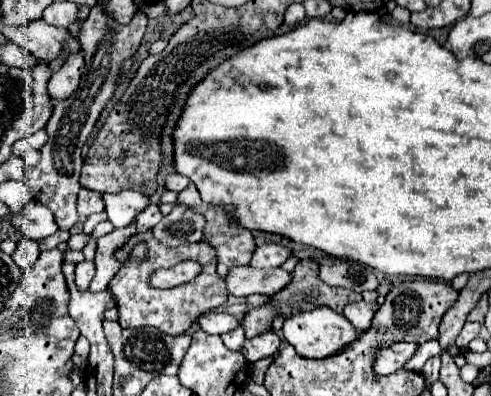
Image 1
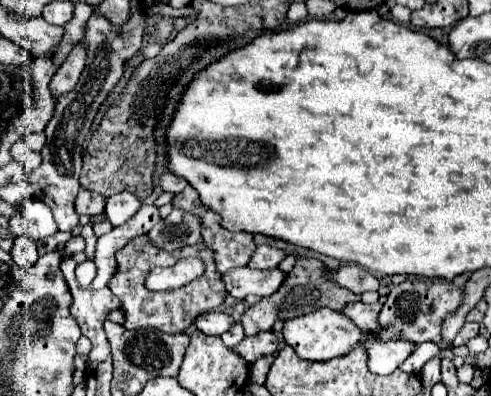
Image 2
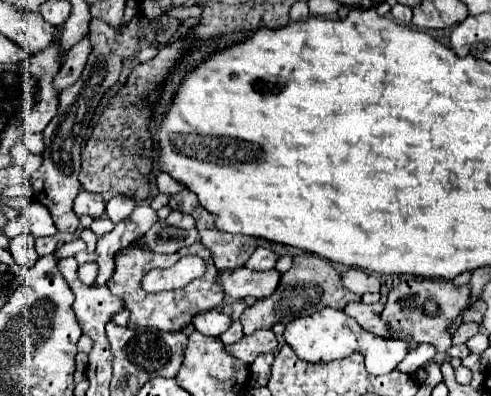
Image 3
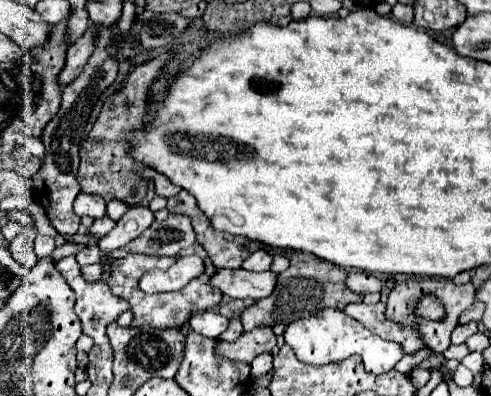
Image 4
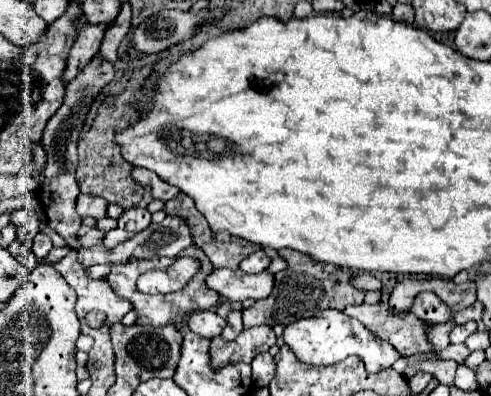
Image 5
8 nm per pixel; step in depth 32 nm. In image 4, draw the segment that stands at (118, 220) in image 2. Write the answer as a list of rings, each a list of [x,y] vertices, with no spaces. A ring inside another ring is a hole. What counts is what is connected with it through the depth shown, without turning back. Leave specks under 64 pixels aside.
[[[110,200],[110,202],[107,203],[106,216],[112,218],[114,222],[118,222],[128,210],[130,210],[130,204],[126,204],[126,202],[122,202],[122,200]]]

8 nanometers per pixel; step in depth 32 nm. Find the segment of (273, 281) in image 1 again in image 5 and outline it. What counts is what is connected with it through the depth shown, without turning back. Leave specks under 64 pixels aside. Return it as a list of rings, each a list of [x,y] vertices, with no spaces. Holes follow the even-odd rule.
[[[218,268],[208,278],[206,284],[222,294],[228,300],[260,300],[264,296],[270,296],[272,292],[272,280],[274,274],[270,272],[258,272],[258,274],[246,274],[240,270],[228,270]]]

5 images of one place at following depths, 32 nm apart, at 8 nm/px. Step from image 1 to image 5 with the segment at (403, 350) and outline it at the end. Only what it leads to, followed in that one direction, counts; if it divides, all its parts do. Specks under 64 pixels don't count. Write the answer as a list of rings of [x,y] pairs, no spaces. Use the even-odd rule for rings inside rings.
[[[326,310],[326,314],[320,318],[310,316],[310,318],[292,322],[284,328],[282,338],[300,362],[314,364],[314,366],[336,364],[336,362],[356,354],[364,360],[368,372],[374,374],[374,372],[382,372],[384,368],[392,368],[392,364],[400,358],[400,354],[396,352],[396,348],[392,348],[392,344],[388,344],[386,340],[380,340],[376,334],[372,334],[368,328],[364,328],[358,320],[346,316],[340,310]]]

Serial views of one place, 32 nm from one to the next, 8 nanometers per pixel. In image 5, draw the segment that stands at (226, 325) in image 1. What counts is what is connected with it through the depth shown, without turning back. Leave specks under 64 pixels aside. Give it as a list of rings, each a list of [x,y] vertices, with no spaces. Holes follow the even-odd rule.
[[[204,310],[204,312],[196,312],[188,318],[188,326],[192,332],[204,336],[204,338],[216,338],[222,334],[224,326],[226,326],[226,318],[218,316],[214,310]]]

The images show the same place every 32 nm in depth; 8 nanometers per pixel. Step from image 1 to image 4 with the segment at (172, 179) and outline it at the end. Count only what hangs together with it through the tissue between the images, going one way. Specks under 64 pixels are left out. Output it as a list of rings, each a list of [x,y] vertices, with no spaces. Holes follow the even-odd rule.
[[[146,170],[146,172],[144,172],[144,176],[154,180],[154,186],[156,186],[156,194],[160,194],[160,196],[164,196],[164,198],[176,196],[176,194],[182,190],[180,186],[172,184],[172,182],[170,182],[170,180],[168,180],[164,174],[158,174],[158,172],[154,172],[154,170]]]

